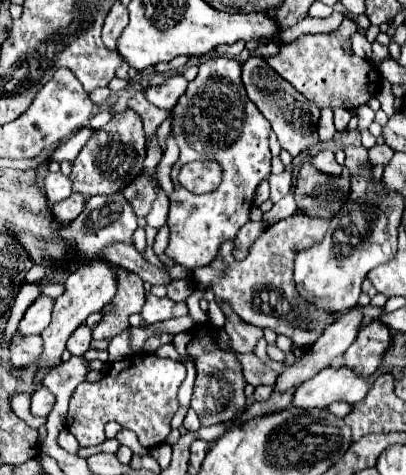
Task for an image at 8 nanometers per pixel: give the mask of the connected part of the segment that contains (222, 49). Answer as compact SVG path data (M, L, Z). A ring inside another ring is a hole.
M237 41L237 43L232 45L219 45L215 50L221 56L235 58L241 51L243 51L243 45L245 45L245 41Z

